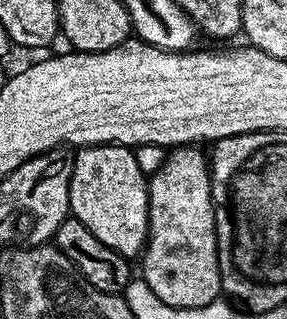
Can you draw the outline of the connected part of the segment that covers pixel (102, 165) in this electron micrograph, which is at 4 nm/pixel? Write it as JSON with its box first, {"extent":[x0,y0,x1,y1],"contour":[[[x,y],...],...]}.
{"extent":[70,144,150,258],"contour":[[[93,144],[74,156],[70,179],[70,216],[88,226],[88,230],[92,230],[92,234],[96,234],[104,246],[116,250],[122,256],[134,258],[145,249],[146,237],[150,234],[148,176],[140,170],[140,166],[136,166],[136,158],[129,147],[121,144]]]}

